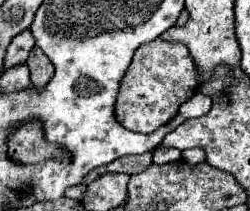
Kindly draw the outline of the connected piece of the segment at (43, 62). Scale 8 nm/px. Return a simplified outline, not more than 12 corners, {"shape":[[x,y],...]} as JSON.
{"shape":[[38,46],[26,64],[30,80],[38,88],[46,86],[54,74],[54,64]]}

